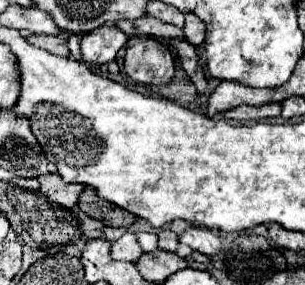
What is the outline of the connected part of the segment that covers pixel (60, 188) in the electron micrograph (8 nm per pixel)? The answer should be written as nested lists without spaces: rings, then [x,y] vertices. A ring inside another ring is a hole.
[[[47,173],[47,175],[41,175],[39,177],[39,183],[41,183],[41,193],[53,201],[53,203],[59,203],[63,207],[73,207],[79,199],[79,193],[83,191],[83,185],[79,183],[65,183],[59,173]]]

